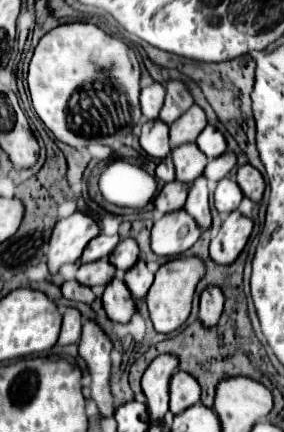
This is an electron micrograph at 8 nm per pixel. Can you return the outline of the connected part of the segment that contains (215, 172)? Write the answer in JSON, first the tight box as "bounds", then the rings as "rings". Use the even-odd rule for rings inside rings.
{"bounds":[204,151,238,183],"rings":[[[226,151],[224,155],[208,161],[208,165],[206,165],[206,169],[204,169],[204,175],[208,177],[210,183],[218,183],[222,177],[226,177],[226,175],[236,167],[236,163],[238,163],[236,153]]]}

